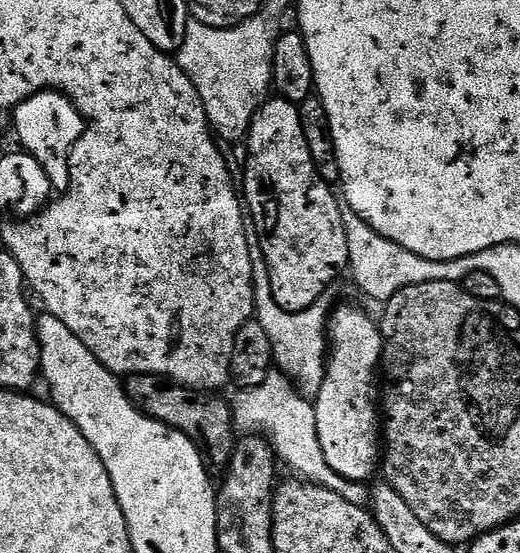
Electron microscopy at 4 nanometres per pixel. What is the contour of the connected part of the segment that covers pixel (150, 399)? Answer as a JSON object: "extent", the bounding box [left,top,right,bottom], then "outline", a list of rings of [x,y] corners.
{"extent":[123,375,238,468],"outline":[[[130,375],[123,380],[129,403],[133,403],[142,414],[156,419],[159,423],[167,423],[175,431],[190,437],[190,441],[200,450],[200,456],[209,468],[227,468],[232,448],[238,438],[237,428],[232,422],[229,400],[224,400],[220,393],[194,391],[174,382],[169,382],[168,388],[164,388],[160,387],[160,383],[161,380],[155,375]]]}

